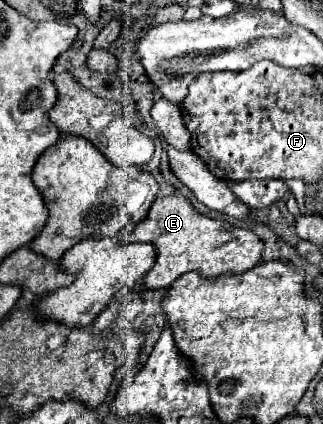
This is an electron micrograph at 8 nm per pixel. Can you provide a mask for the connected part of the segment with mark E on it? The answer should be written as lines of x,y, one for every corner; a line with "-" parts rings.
182,194
160,198
152,204
146,220
142,220
132,234
122,242
152,242
158,250
156,262
146,276
146,288
168,288
172,280
184,272
198,270
204,278
216,278
222,274
242,274
262,262
264,240
248,228
236,228
226,220
214,220
200,214
194,204

